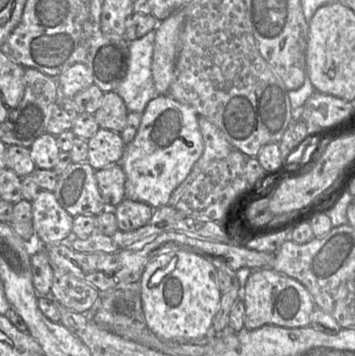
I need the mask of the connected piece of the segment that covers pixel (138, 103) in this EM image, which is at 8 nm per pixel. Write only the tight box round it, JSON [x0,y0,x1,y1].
[115,29,157,113]

